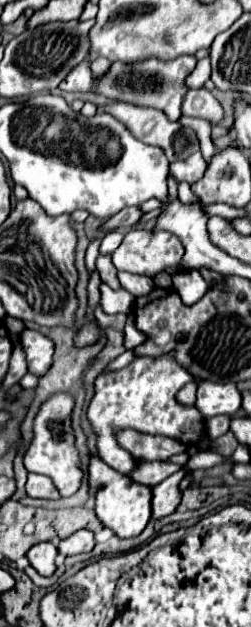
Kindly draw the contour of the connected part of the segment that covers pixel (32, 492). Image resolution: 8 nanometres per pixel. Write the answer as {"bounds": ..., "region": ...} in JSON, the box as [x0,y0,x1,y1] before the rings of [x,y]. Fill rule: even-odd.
{"bounds":[25,474,59,500],"region":[[[29,474],[25,484],[29,498],[45,498],[45,500],[59,500],[57,488],[53,488],[53,482],[41,474]]]}

